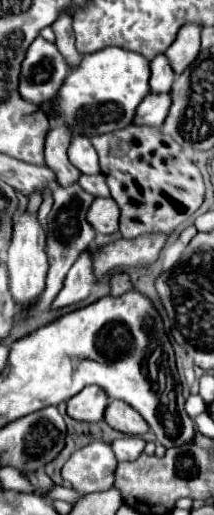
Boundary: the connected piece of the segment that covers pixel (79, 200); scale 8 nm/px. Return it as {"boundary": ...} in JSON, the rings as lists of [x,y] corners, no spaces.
{"boundary":[[[70,184],[66,188],[56,186],[54,192],[54,206],[48,214],[48,226],[50,226],[50,236],[48,236],[48,244],[46,244],[46,254],[48,254],[48,276],[46,276],[46,288],[38,300],[38,304],[34,308],[28,308],[30,314],[36,314],[38,310],[46,310],[50,308],[50,304],[54,302],[54,298],[58,296],[62,282],[66,278],[66,272],[70,270],[70,266],[74,264],[74,260],[90,246],[90,242],[94,240],[96,232],[94,228],[88,224],[86,220],[86,212],[90,208],[90,204],[94,202],[94,196],[88,196],[86,190],[80,188],[80,184]]]}

